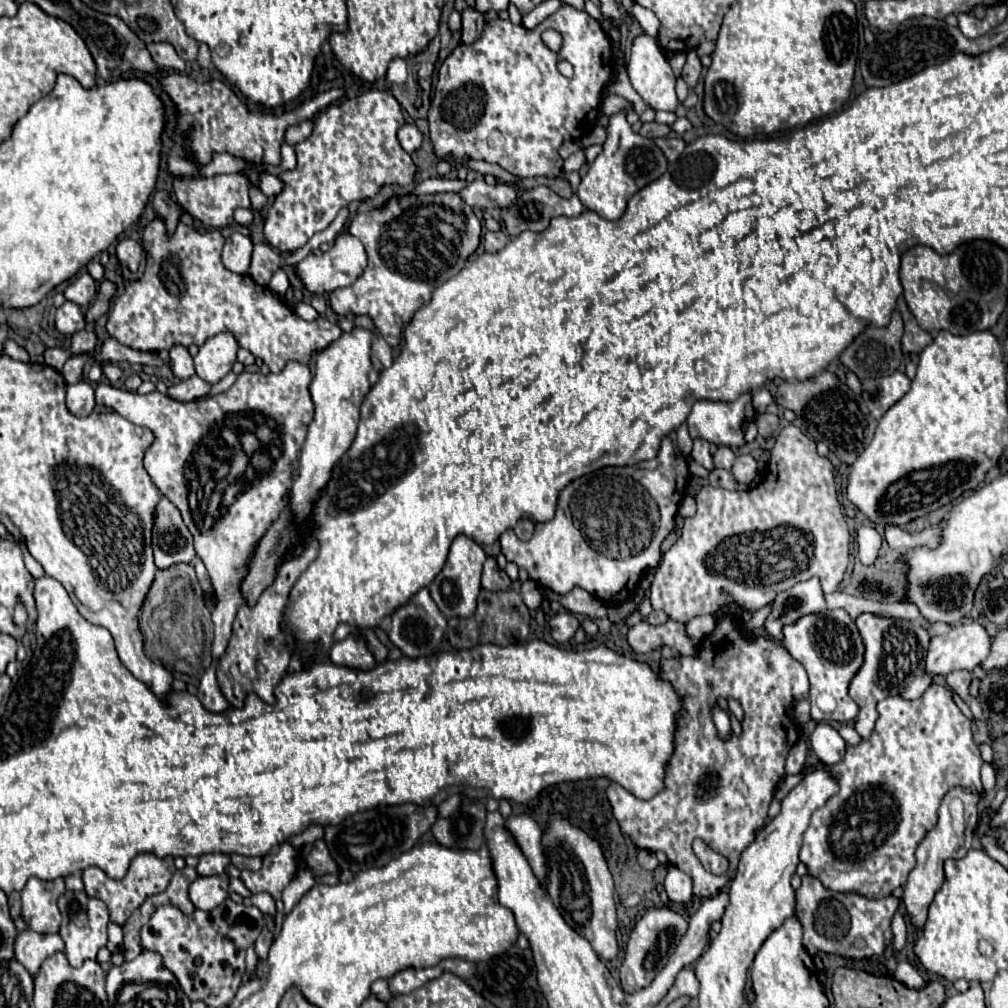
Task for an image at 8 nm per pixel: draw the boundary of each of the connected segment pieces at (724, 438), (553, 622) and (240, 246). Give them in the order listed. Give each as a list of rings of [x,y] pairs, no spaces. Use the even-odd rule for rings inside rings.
[[[742,394],[734,402],[698,400],[688,416],[688,428],[692,438],[704,438],[716,446],[744,446],[746,408],[752,396]]]
[[[558,612],[558,614],[554,614],[548,624],[550,624],[550,634],[552,634],[552,638],[558,644],[568,642],[574,636],[574,632],[578,630],[578,626],[580,626],[580,622],[576,620],[576,616],[570,614],[570,612]]]
[[[234,232],[224,244],[222,252],[224,266],[232,272],[246,274],[250,268],[250,256],[252,256],[252,240],[240,232]]]

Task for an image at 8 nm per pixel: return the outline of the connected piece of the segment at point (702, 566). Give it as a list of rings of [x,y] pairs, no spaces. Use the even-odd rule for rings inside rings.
[[[788,424],[778,434],[774,448],[770,450],[768,472],[758,486],[746,492],[728,492],[722,488],[704,486],[696,494],[696,502],[696,514],[684,520],[682,536],[658,564],[650,588],[654,610],[664,610],[672,620],[686,624],[700,614],[718,614],[728,604],[746,606],[746,610],[756,612],[770,604],[778,592],[784,592],[814,576],[820,578],[824,592],[838,590],[848,566],[848,524],[838,502],[830,460],[820,458],[816,454],[816,442],[802,434],[802,430],[794,424]]]

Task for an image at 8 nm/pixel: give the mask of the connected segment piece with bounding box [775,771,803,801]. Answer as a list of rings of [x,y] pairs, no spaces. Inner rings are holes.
[[[802,771],[797,775],[786,775],[783,778],[776,790],[775,796],[781,801],[789,792],[802,780]]]

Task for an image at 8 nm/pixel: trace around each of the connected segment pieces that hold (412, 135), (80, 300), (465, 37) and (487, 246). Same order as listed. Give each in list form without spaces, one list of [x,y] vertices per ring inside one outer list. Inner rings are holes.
[[[404,124],[398,130],[398,140],[406,152],[416,152],[422,146],[422,134],[414,124]]]
[[[82,272],[64,292],[66,300],[78,304],[80,308],[88,306],[94,298],[96,298],[96,282],[92,280],[92,276],[88,272]]]
[[[468,6],[462,12],[462,42],[472,44],[474,40],[478,40],[478,36],[482,34],[482,28],[484,28],[484,14]]]
[[[498,230],[498,232],[486,232],[484,234],[484,250],[486,252],[498,252],[498,250],[502,250],[508,244],[508,240],[510,238],[502,230]]]

